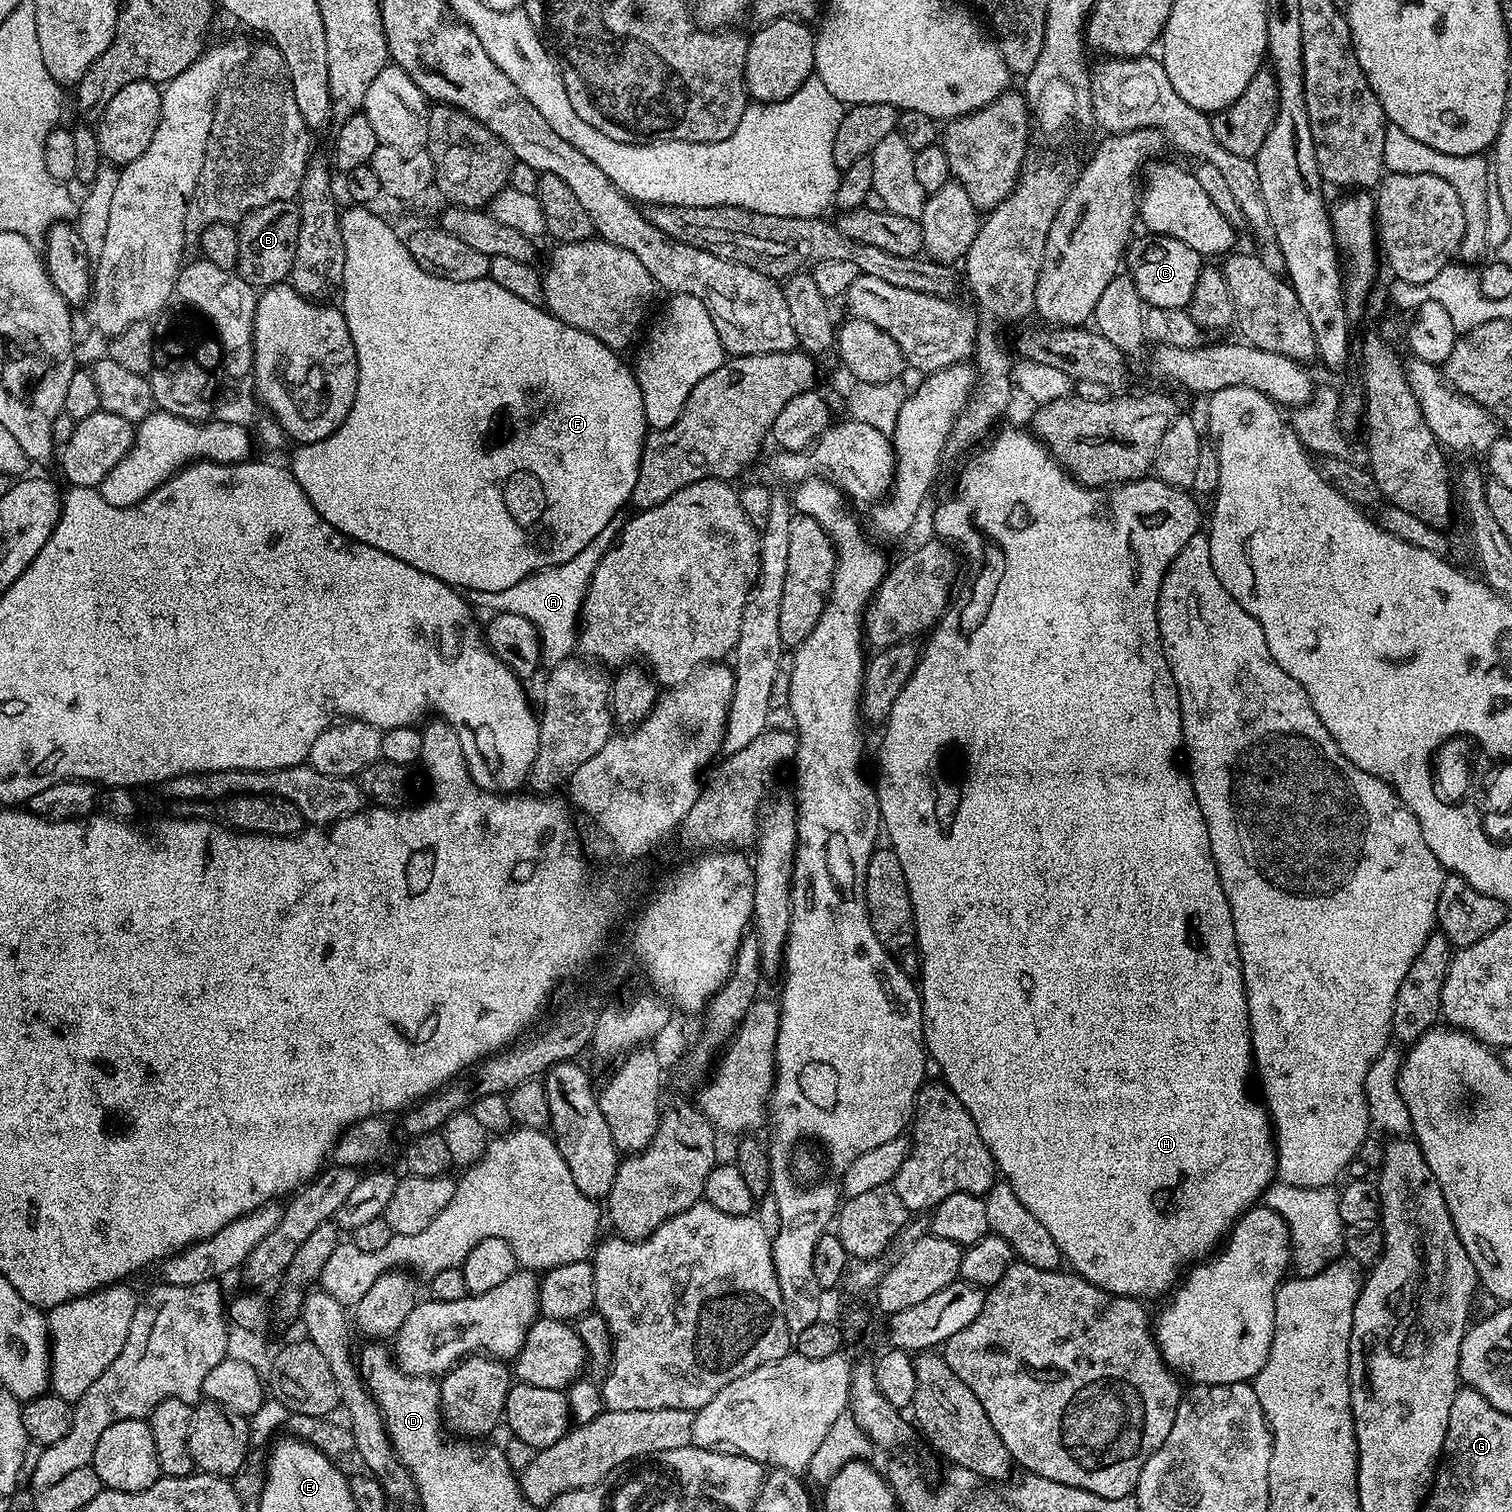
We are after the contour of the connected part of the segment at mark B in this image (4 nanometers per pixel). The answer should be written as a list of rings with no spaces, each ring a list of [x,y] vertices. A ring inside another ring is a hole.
[[[279,200],[278,202],[270,202],[261,208],[255,208],[251,214],[239,221],[236,228],[238,262],[235,271],[257,290],[285,283],[292,274],[299,225],[300,210],[293,201]]]

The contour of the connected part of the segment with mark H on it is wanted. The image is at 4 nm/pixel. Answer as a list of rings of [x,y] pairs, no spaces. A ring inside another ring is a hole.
[[[1004,428],[998,432],[983,445],[985,448],[977,456],[969,455],[963,461],[964,469],[956,480],[956,493],[949,500],[942,501],[932,516],[936,523],[935,535],[941,541],[957,540],[960,543],[960,548],[968,559],[969,580],[961,586],[957,596],[955,593],[951,597],[948,607],[944,609],[944,615],[936,621],[935,631],[931,633],[932,641],[923,645],[914,674],[910,674],[906,686],[902,686],[902,694],[898,694],[883,725],[884,737],[880,740],[880,757],[876,760],[876,780],[874,776],[876,800],[880,803],[880,818],[886,836],[888,832],[887,843],[894,850],[894,854],[898,854],[898,862],[902,862],[902,874],[906,874],[906,886],[910,890],[910,902],[916,919],[916,944],[920,948],[918,987],[920,1000],[924,1004],[924,1046],[931,1063],[933,1060],[940,1067],[940,1072],[944,1075],[941,1076],[943,1083],[947,1084],[958,1102],[966,1106],[970,1118],[974,1118],[974,1126],[978,1126],[978,1134],[982,1134],[982,1142],[986,1142],[999,1175],[1014,1190],[1014,1194],[1018,1194],[1022,1206],[1026,1206],[1026,1210],[1030,1210],[1030,1214],[1034,1214],[1034,1218],[1038,1218],[1038,1222],[1042,1222],[1042,1226],[1050,1230],[1050,1238],[1058,1242],[1058,1250],[1067,1267],[1094,1286],[1111,1292],[1113,1296],[1160,1296],[1177,1283],[1176,1271],[1180,1267],[1183,1269],[1207,1257],[1231,1233],[1237,1218],[1263,1197],[1265,1188],[1273,1183],[1277,1175],[1272,1121],[1269,1120],[1263,1103],[1256,1101],[1255,1104],[1248,1097],[1248,1076],[1250,1080],[1254,1072],[1254,1061],[1252,1036],[1248,1032],[1244,975],[1234,938],[1234,922],[1230,914],[1230,902],[1218,878],[1218,870],[1210,850],[1210,834],[1196,801],[1192,777],[1182,767],[1181,761],[1180,764],[1176,761],[1179,756],[1181,759],[1184,742],[1180,699],[1174,674],[1162,650],[1156,613],[1160,584],[1168,573],[1169,564],[1183,550],[1186,542],[1190,542],[1190,538],[1201,531],[1200,508],[1196,505],[1197,497],[1191,491],[1175,488],[1158,478],[1132,480],[1119,486],[1088,488],[1078,484],[1071,473],[1049,455],[1047,448],[1031,431]]]

